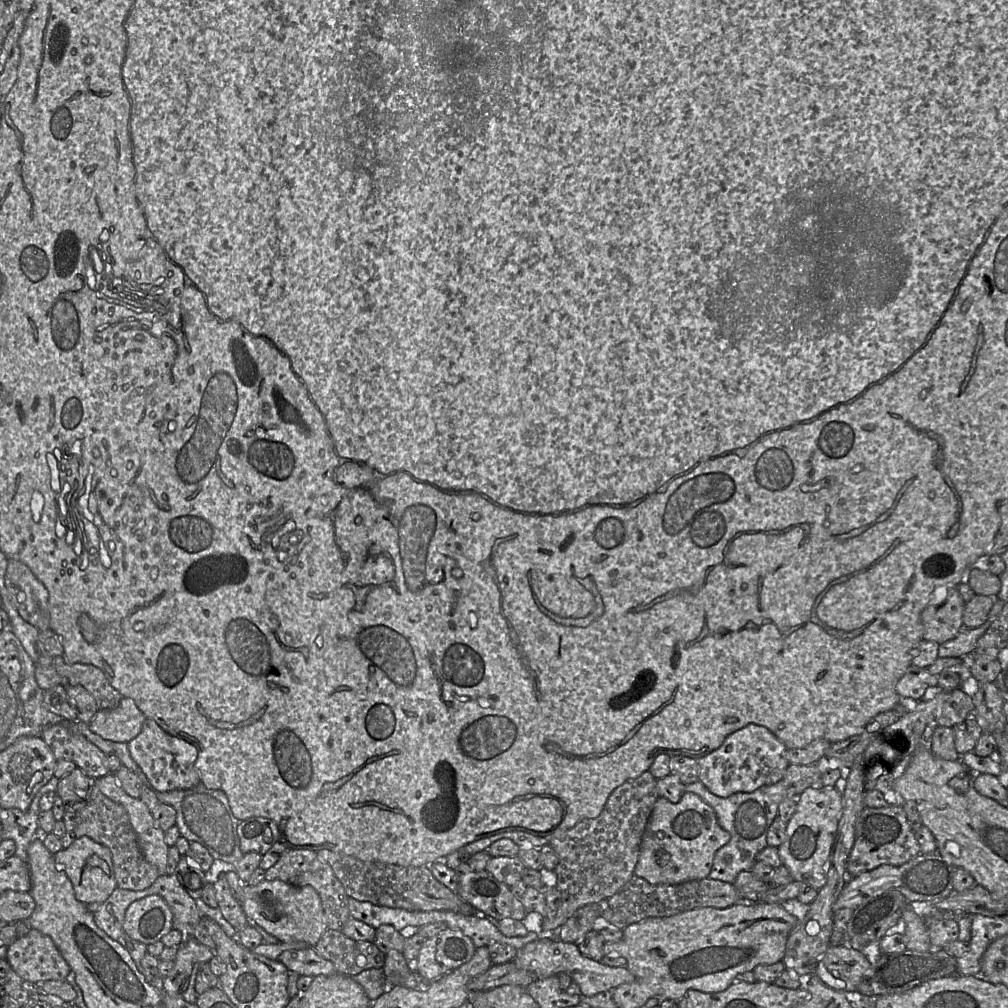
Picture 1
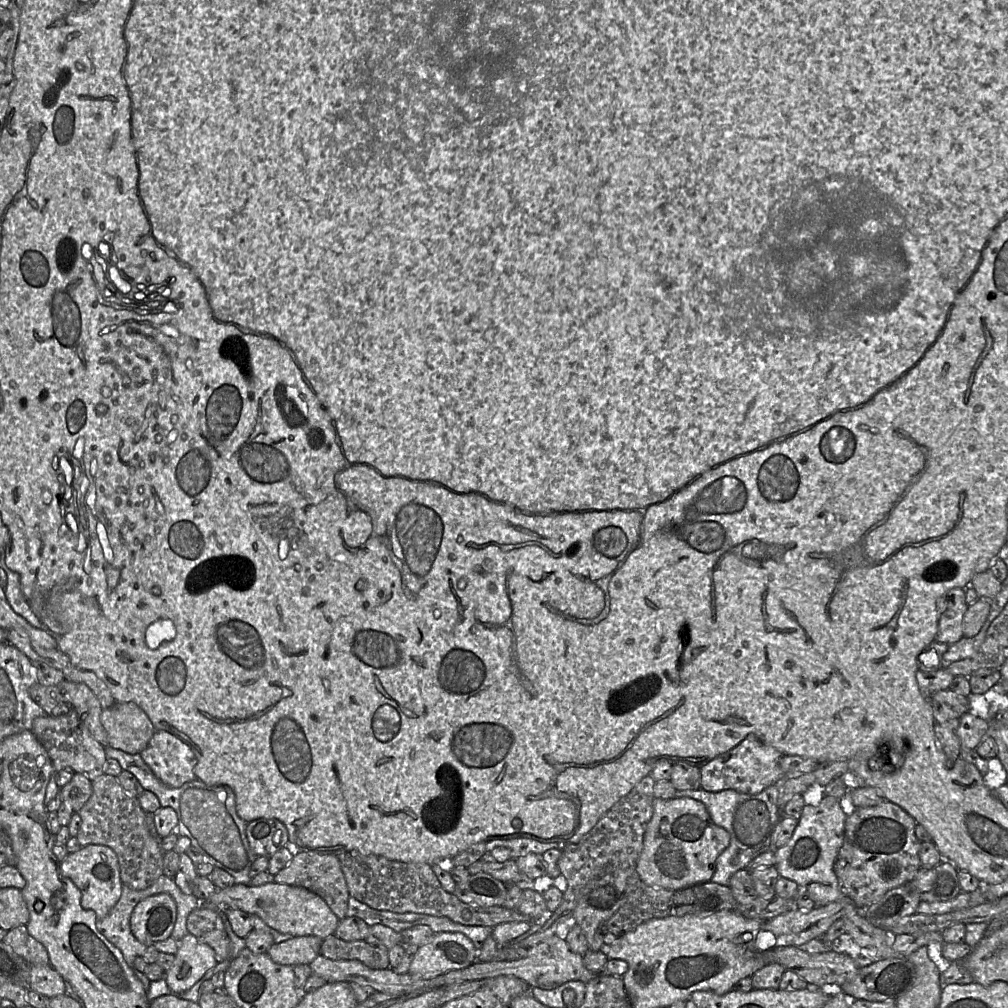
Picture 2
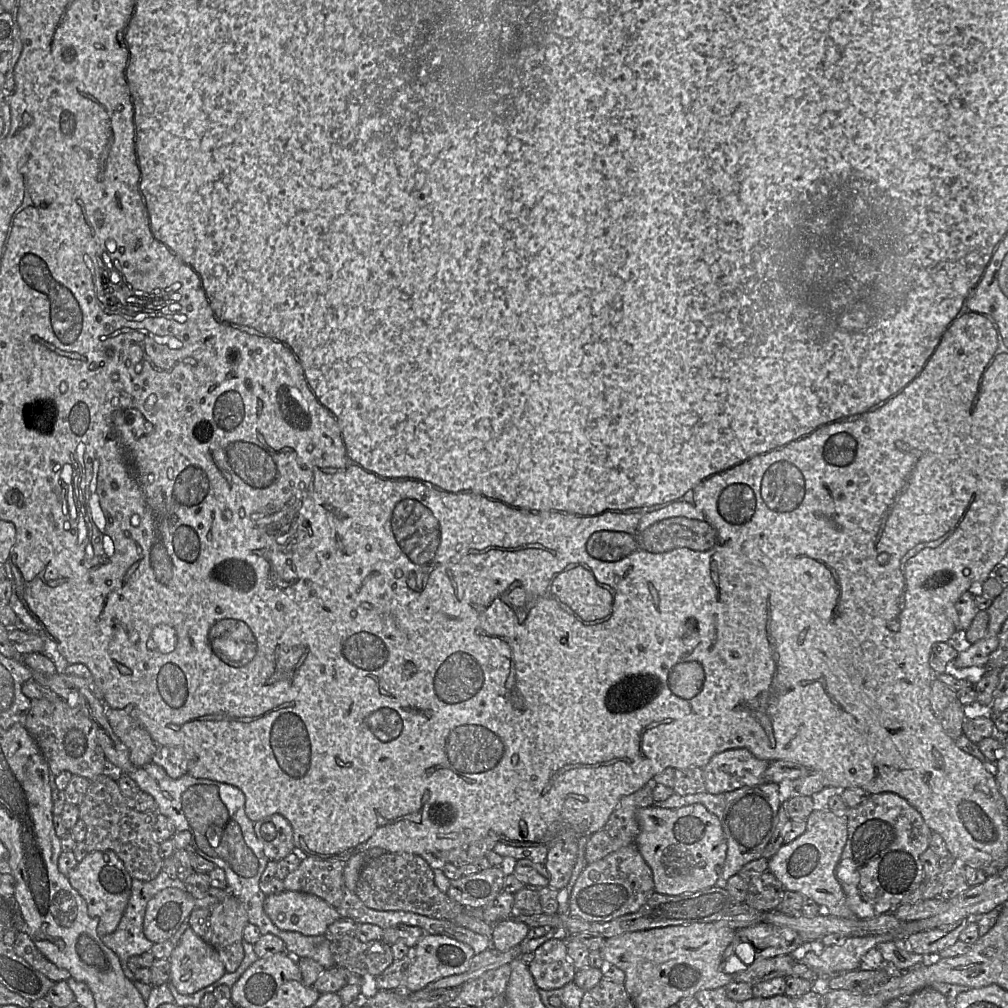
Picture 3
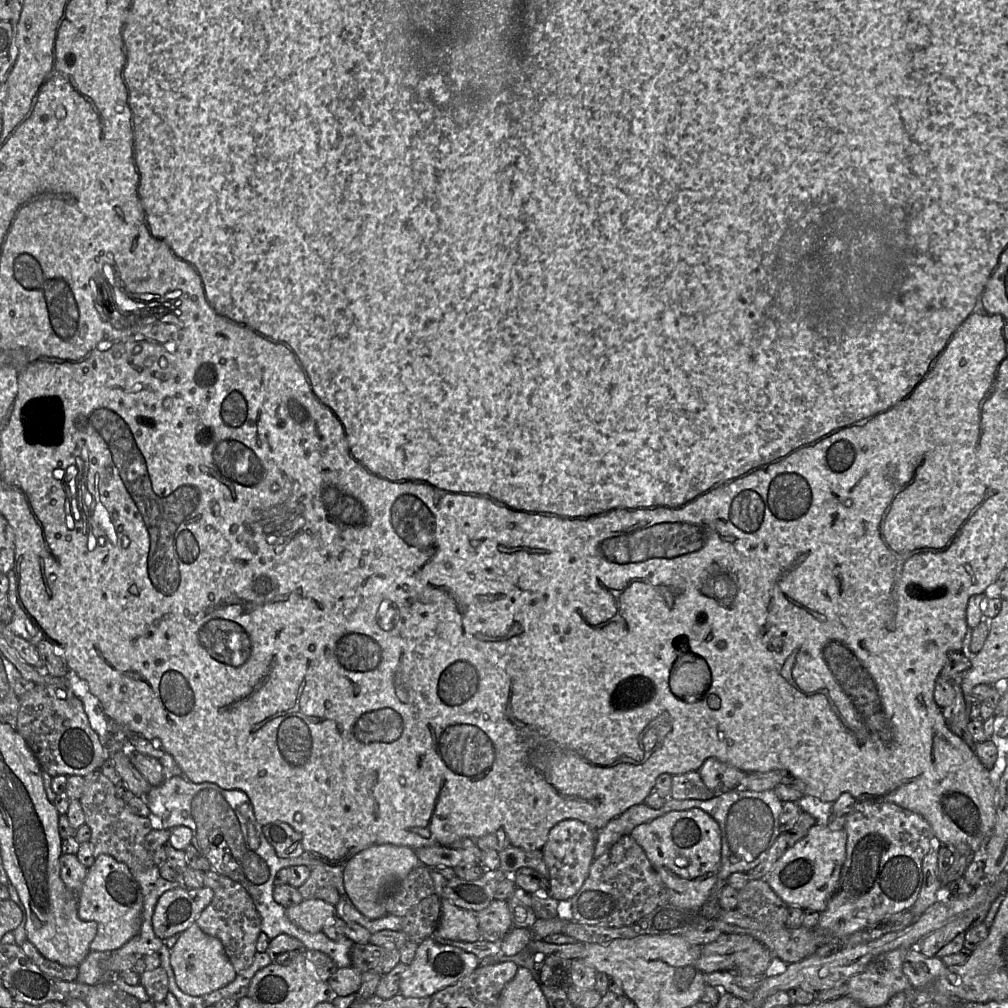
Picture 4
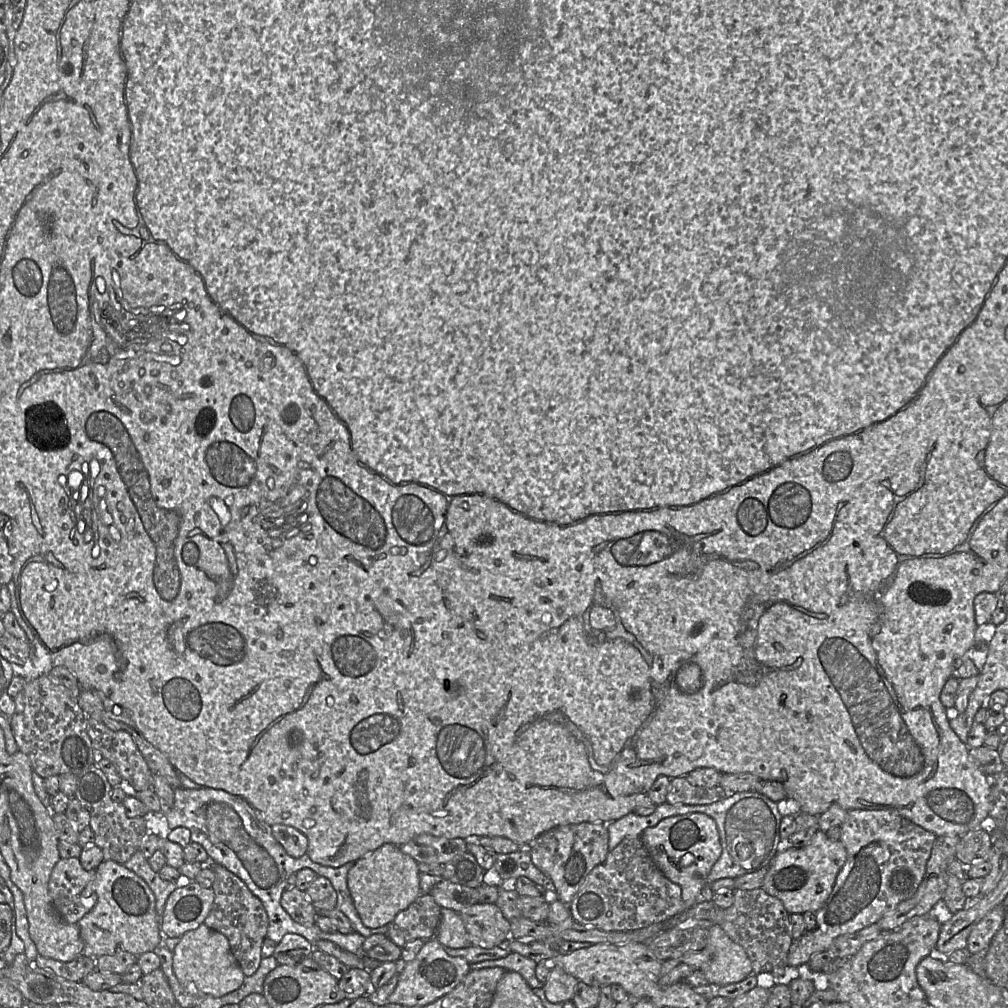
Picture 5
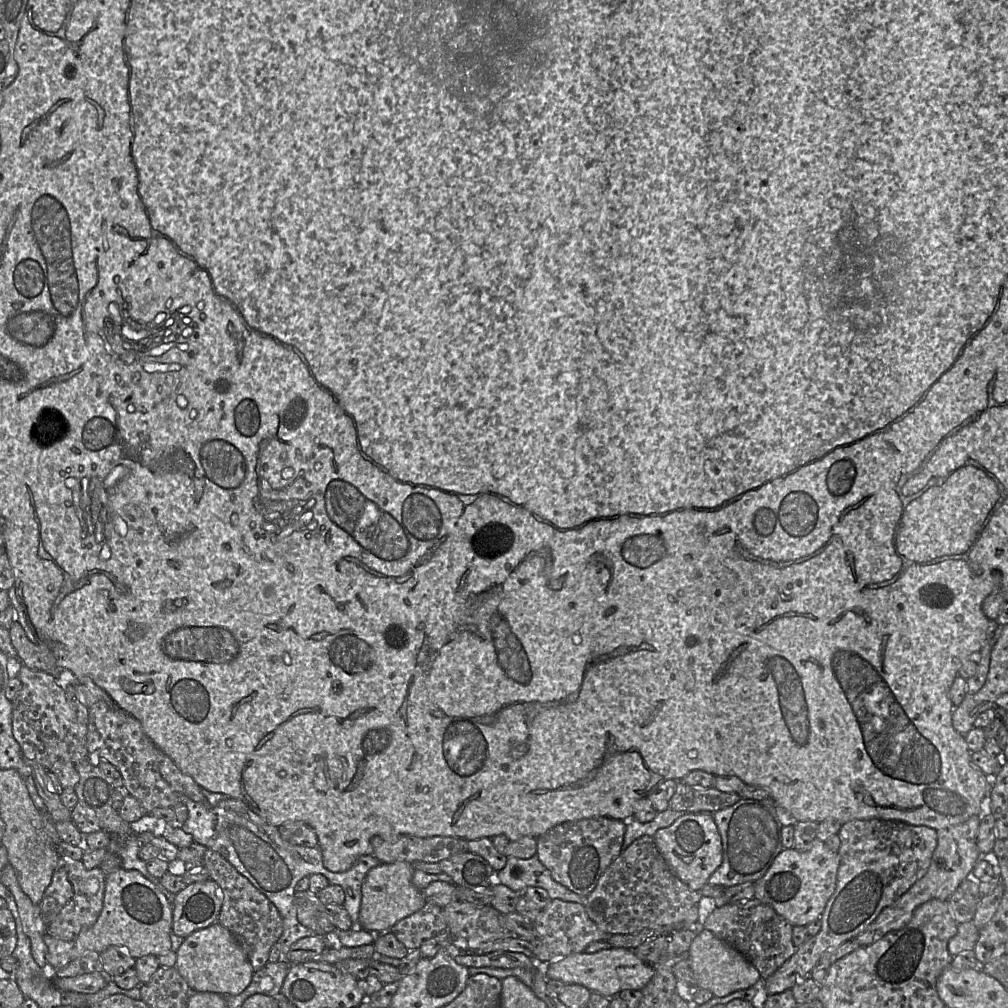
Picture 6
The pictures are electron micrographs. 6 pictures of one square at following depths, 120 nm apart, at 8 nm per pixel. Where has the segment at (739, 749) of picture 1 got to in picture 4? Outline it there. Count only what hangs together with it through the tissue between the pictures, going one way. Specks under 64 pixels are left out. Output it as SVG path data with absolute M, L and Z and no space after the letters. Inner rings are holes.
M712 757L708 758L698 771L705 785L713 791L739 789L741 781L747 774L735 766Z

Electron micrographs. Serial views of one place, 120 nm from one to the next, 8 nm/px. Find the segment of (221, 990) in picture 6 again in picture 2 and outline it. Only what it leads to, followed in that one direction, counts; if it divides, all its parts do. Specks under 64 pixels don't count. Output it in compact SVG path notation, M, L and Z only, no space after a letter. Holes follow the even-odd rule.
M187 933L180 941L177 941L177 953L174 956L174 963L166 971L164 977L168 987L174 994L180 994L189 990L203 978L208 970L218 964L215 959L215 951L209 945L200 942L190 933Z

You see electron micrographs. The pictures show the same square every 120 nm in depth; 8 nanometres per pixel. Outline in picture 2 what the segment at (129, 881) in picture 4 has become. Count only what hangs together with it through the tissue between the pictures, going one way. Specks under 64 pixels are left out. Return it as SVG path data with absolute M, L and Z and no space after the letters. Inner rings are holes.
M87 845L69 853L59 863L61 873L69 878L81 892L81 906L93 910L97 919L105 917L121 897L123 883L116 853L108 846Z

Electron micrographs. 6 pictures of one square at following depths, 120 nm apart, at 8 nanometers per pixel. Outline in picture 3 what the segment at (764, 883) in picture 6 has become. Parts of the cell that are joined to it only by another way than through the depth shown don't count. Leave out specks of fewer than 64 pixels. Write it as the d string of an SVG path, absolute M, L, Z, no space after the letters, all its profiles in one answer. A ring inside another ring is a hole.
M830 809L814 810L806 821L805 832L780 847L769 860L768 871L774 874L785 890L799 892L813 899L820 906L819 914L857 919L848 907L846 895L836 877L836 868L848 837L847 816L836 815Z

